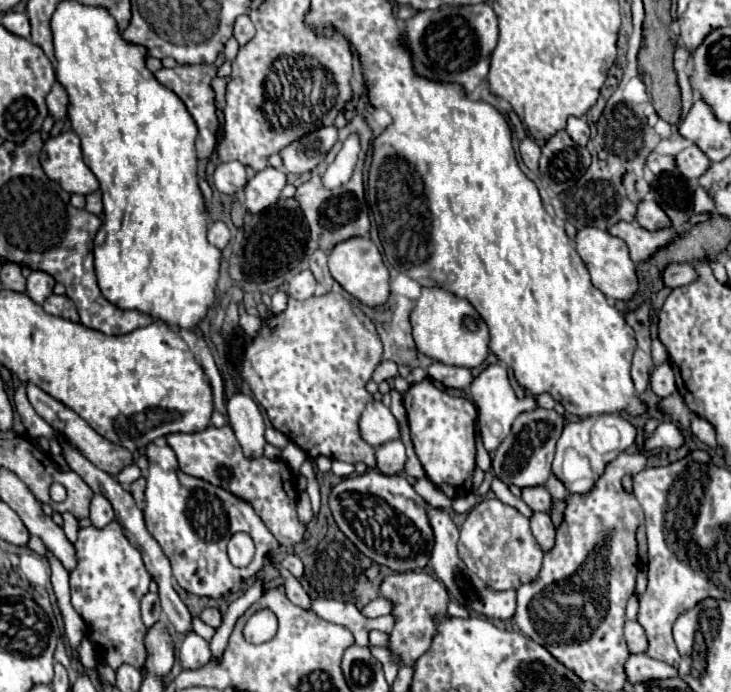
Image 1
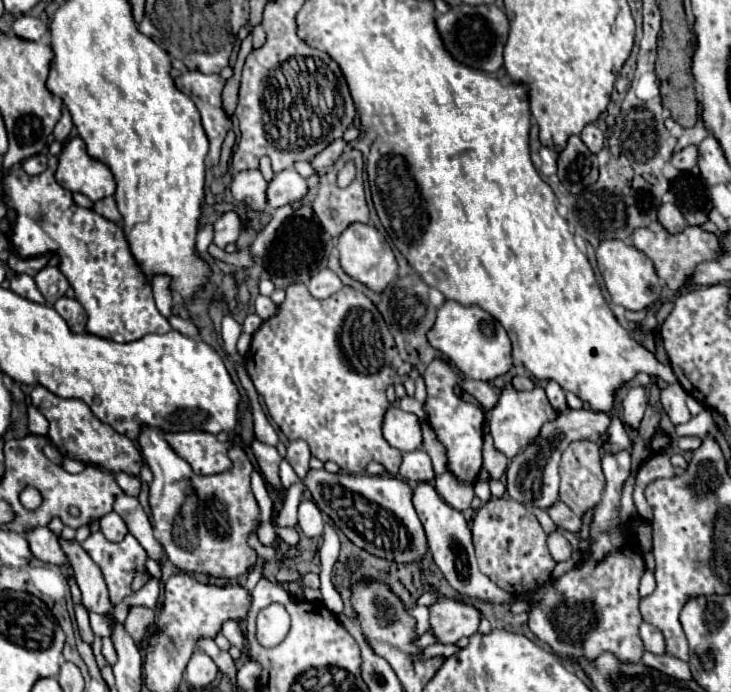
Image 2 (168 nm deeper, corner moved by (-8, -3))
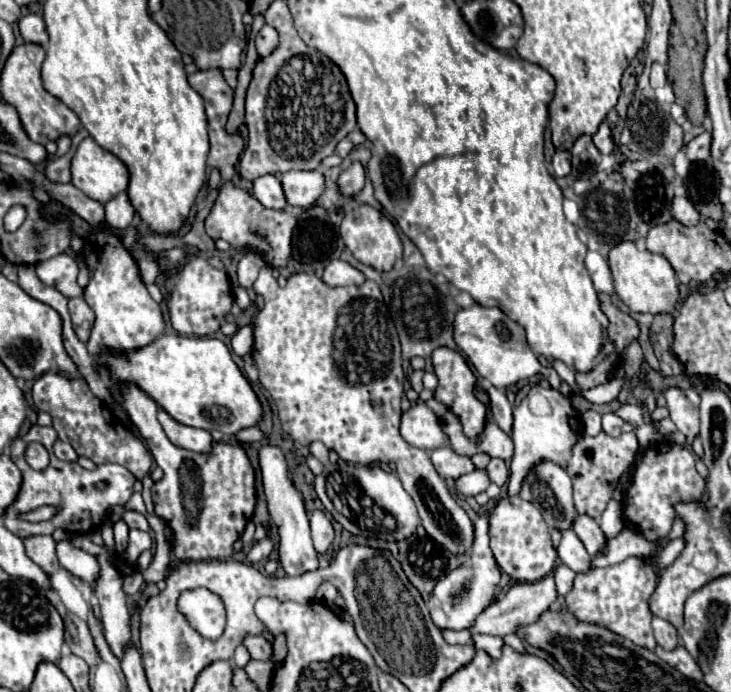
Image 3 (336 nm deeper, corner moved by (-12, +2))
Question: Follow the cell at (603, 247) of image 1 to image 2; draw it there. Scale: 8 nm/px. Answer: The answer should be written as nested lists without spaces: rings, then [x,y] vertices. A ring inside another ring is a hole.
[[[604,240],[596,250],[596,258],[598,258],[598,270],[604,278],[604,284],[614,304],[624,306],[626,310],[644,310],[646,306],[650,306],[660,298],[662,284],[658,280],[656,268],[652,260],[640,250],[626,246],[622,240]]]

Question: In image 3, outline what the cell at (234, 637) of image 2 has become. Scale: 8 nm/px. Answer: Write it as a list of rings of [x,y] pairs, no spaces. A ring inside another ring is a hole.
[[[244,635],[242,645],[248,649],[252,659],[268,661],[272,657],[272,643],[262,635]]]

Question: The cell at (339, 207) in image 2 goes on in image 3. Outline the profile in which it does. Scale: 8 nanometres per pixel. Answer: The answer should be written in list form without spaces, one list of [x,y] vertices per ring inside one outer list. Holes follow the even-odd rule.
[[[354,161],[348,169],[344,169],[340,173],[340,177],[336,181],[340,195],[344,195],[348,199],[354,199],[362,191],[362,187],[364,187],[364,177],[366,177],[366,173],[364,173],[362,163]]]

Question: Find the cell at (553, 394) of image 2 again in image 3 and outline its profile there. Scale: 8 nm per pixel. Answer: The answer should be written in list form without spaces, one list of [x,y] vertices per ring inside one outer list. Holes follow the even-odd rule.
[[[472,305],[468,309],[460,309],[456,311],[456,319],[454,319],[454,341],[460,347],[460,351],[470,359],[470,363],[476,367],[476,371],[488,379],[494,387],[508,387],[514,385],[520,379],[528,379],[536,373],[542,373],[544,379],[550,383],[552,389],[560,389],[562,379],[558,377],[558,373],[554,369],[550,369],[550,375],[546,377],[546,367],[542,367],[538,363],[538,357],[534,355],[534,351],[530,349],[530,345],[526,343],[526,335],[524,335],[524,327],[520,327],[518,323],[514,323],[512,319],[508,319],[508,315],[504,315],[498,307],[482,307],[482,305]]]

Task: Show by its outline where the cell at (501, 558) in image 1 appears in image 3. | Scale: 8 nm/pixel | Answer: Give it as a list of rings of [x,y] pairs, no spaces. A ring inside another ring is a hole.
[[[502,495],[496,505],[488,513],[488,535],[490,535],[490,547],[494,553],[494,559],[498,567],[512,577],[516,583],[534,583],[544,579],[554,571],[556,565],[556,549],[550,539],[548,525],[544,523],[544,517],[540,511],[526,501],[512,501],[508,495]]]

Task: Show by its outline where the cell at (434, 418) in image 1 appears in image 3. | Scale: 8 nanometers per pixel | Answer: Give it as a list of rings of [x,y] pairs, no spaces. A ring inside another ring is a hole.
[[[438,347],[432,353],[432,363],[434,363],[434,373],[438,377],[438,387],[434,389],[434,397],[444,403],[462,423],[462,431],[470,441],[480,441],[482,431],[484,431],[484,417],[486,417],[486,407],[474,397],[474,383],[476,377],[470,371],[468,363],[464,361],[464,357],[458,351],[452,351],[448,347]]]

